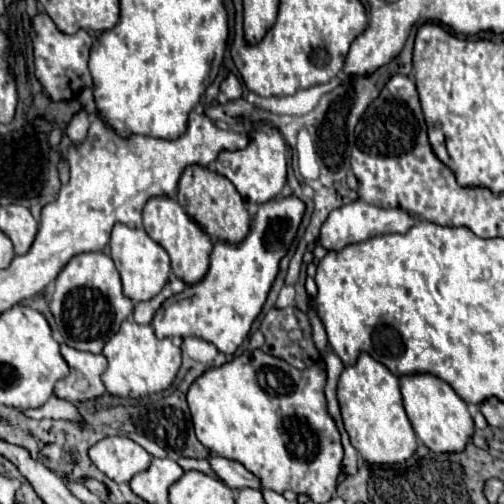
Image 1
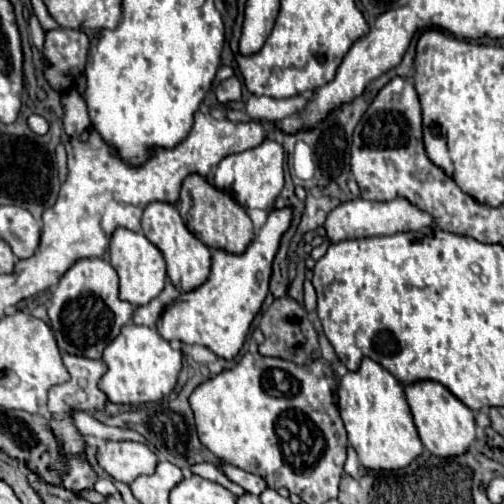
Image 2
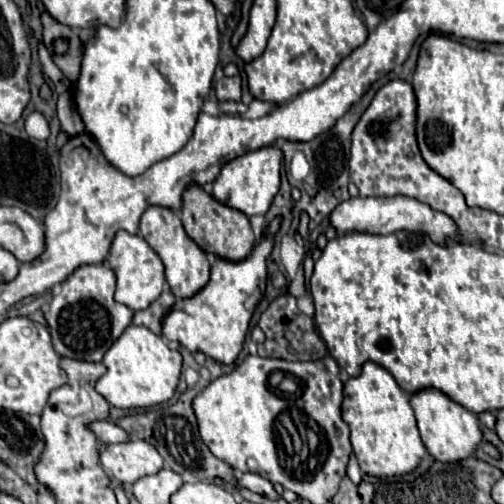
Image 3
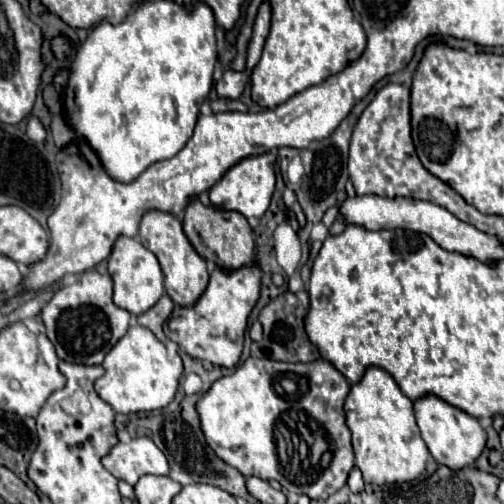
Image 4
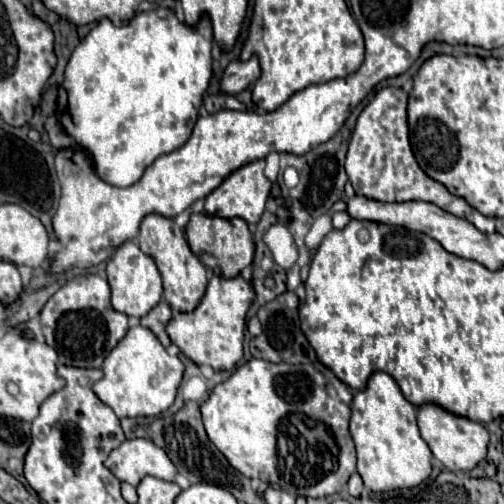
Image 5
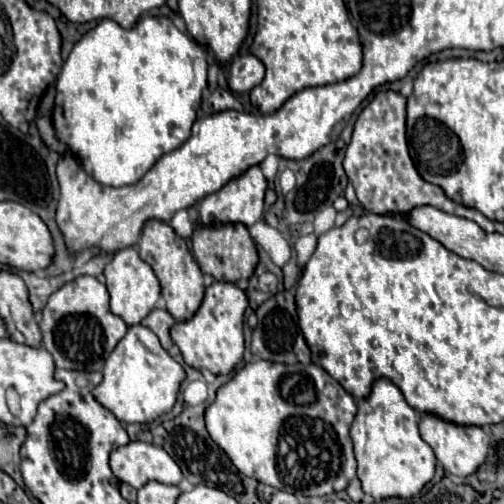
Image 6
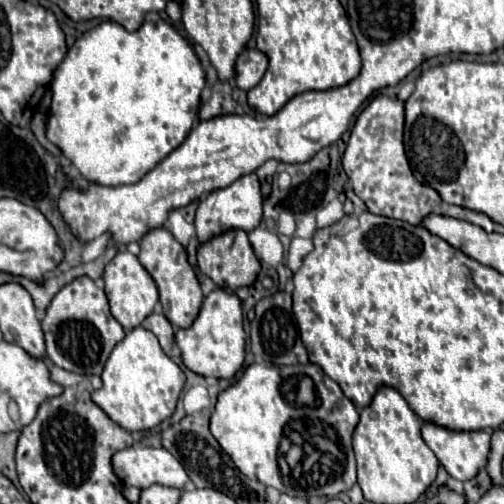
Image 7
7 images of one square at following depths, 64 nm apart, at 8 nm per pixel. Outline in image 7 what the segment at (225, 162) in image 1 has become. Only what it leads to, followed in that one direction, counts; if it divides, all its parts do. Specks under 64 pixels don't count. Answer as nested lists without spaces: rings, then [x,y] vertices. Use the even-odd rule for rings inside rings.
[[[256,172],[246,174],[242,178],[238,178],[236,182],[232,182],[226,188],[214,190],[208,196],[204,196],[200,200],[200,206],[196,210],[196,232],[198,232],[198,240],[206,242],[208,238],[222,234],[230,228],[242,228],[246,232],[250,232],[252,228],[256,228],[262,220],[262,194],[260,194],[260,178]]]

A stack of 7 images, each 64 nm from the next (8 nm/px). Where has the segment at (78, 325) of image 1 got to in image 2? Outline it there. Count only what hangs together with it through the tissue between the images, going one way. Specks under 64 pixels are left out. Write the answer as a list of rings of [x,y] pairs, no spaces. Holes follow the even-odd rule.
[[[82,258],[78,262],[72,264],[72,268],[60,278],[52,298],[50,298],[50,306],[48,306],[48,316],[52,320],[52,328],[56,330],[56,334],[66,334],[66,336],[56,336],[60,350],[70,352],[70,354],[84,354],[88,358],[100,358],[102,350],[106,348],[106,344],[110,344],[120,328],[132,318],[132,304],[120,300],[118,296],[118,274],[112,268],[112,264],[106,258]]]

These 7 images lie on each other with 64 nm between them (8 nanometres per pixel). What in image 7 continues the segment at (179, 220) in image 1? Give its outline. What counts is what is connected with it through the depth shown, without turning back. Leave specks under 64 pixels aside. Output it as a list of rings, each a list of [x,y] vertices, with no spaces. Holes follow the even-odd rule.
[[[154,228],[140,240],[138,260],[156,282],[158,292],[160,292],[160,302],[164,306],[164,314],[168,316],[168,320],[174,326],[188,328],[188,324],[192,324],[192,320],[198,316],[204,294],[202,294],[198,278],[196,278],[196,272],[194,272],[192,264],[188,262],[184,246],[166,228]]]

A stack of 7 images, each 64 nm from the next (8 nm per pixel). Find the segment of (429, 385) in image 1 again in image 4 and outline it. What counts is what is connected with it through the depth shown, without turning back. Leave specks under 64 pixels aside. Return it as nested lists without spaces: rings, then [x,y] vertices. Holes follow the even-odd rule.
[[[426,394],[418,400],[414,400],[414,414],[416,414],[418,428],[422,432],[422,440],[426,442],[426,446],[436,462],[456,470],[456,468],[474,464],[474,460],[482,454],[482,450],[486,446],[486,432],[482,430],[480,422],[474,416],[466,414],[464,410],[448,404],[446,400],[438,398],[434,394]]]

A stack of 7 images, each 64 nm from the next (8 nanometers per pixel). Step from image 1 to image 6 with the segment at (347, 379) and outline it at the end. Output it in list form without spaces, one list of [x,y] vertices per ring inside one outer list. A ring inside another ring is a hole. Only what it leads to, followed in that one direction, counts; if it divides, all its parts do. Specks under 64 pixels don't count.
[[[378,378],[366,398],[356,400],[358,412],[350,428],[354,452],[358,460],[358,478],[362,490],[380,502],[382,498],[414,496],[434,476],[436,456],[432,448],[420,438],[420,414],[404,400],[402,392],[388,378]]]

